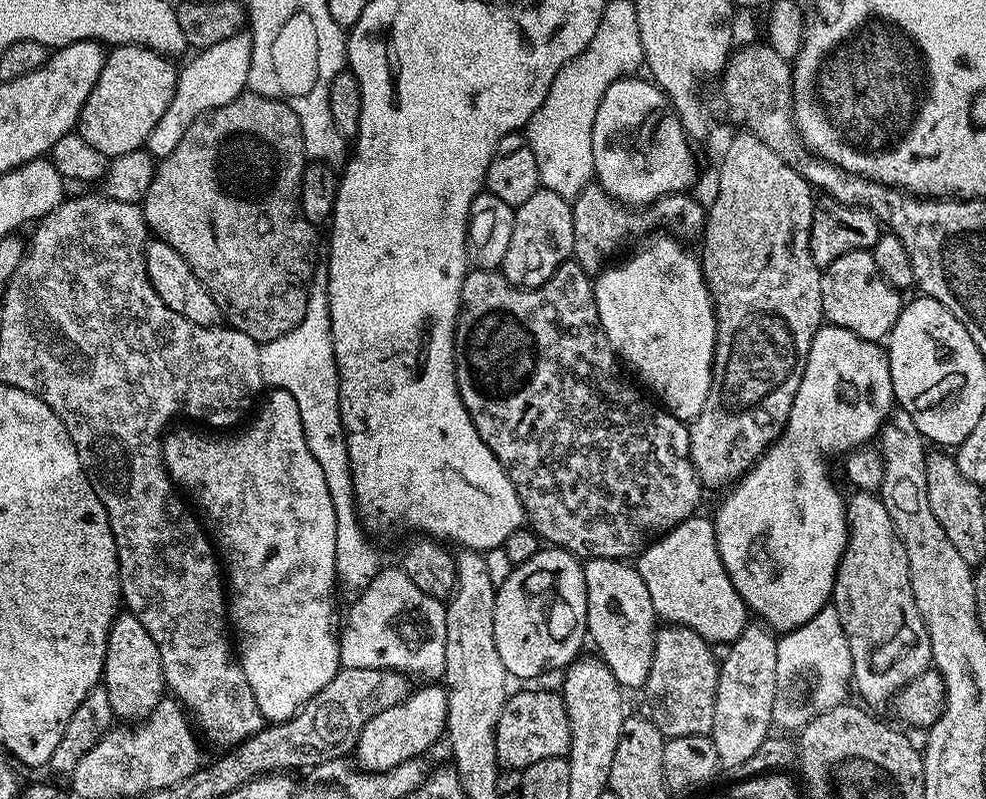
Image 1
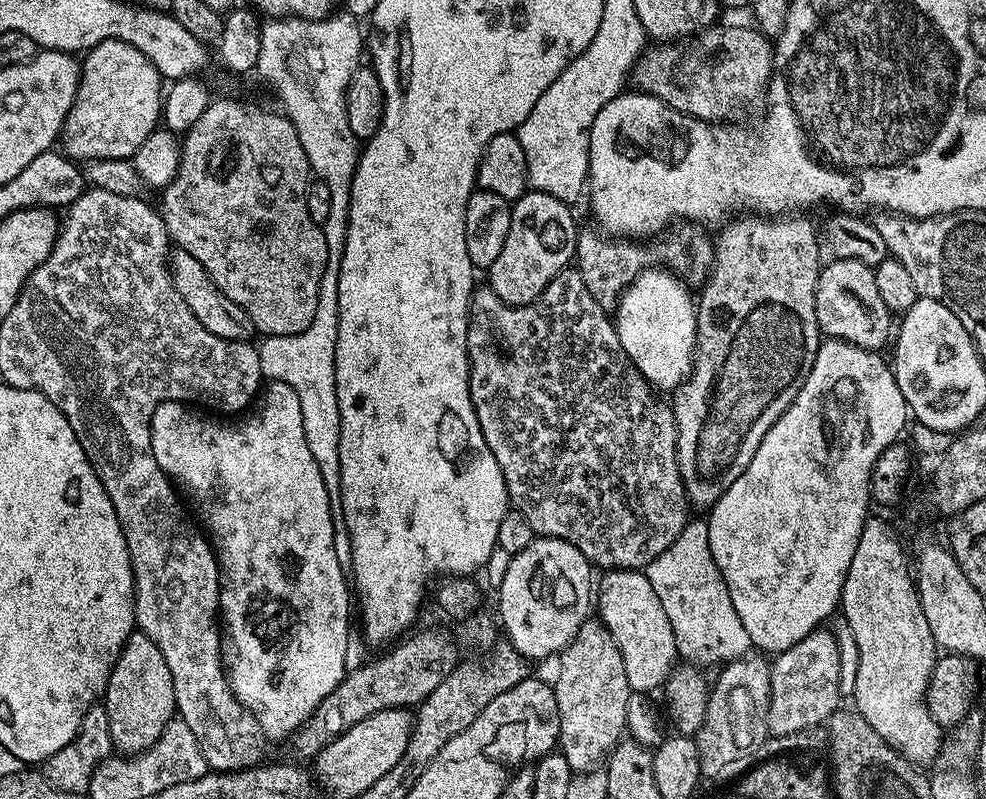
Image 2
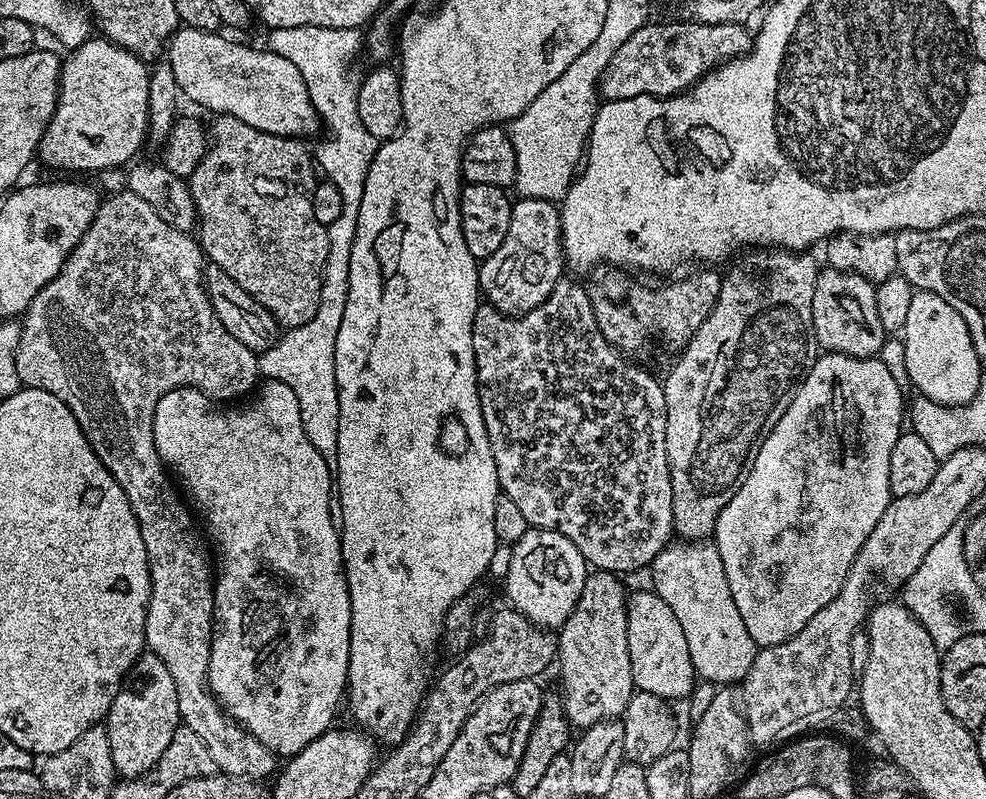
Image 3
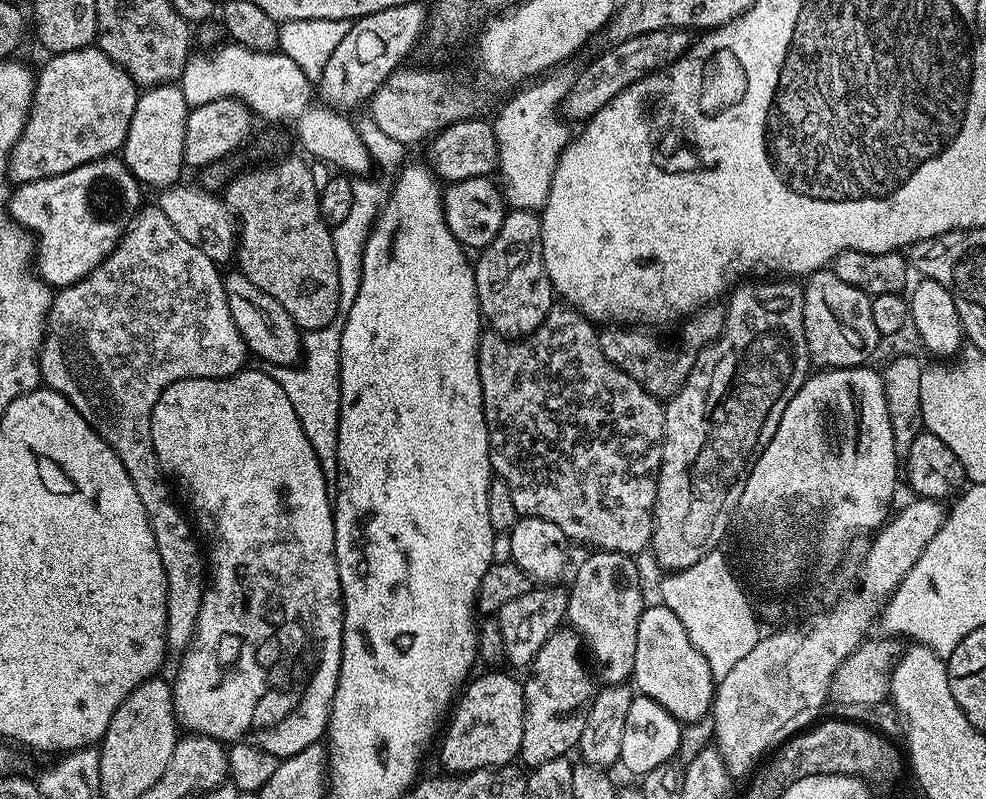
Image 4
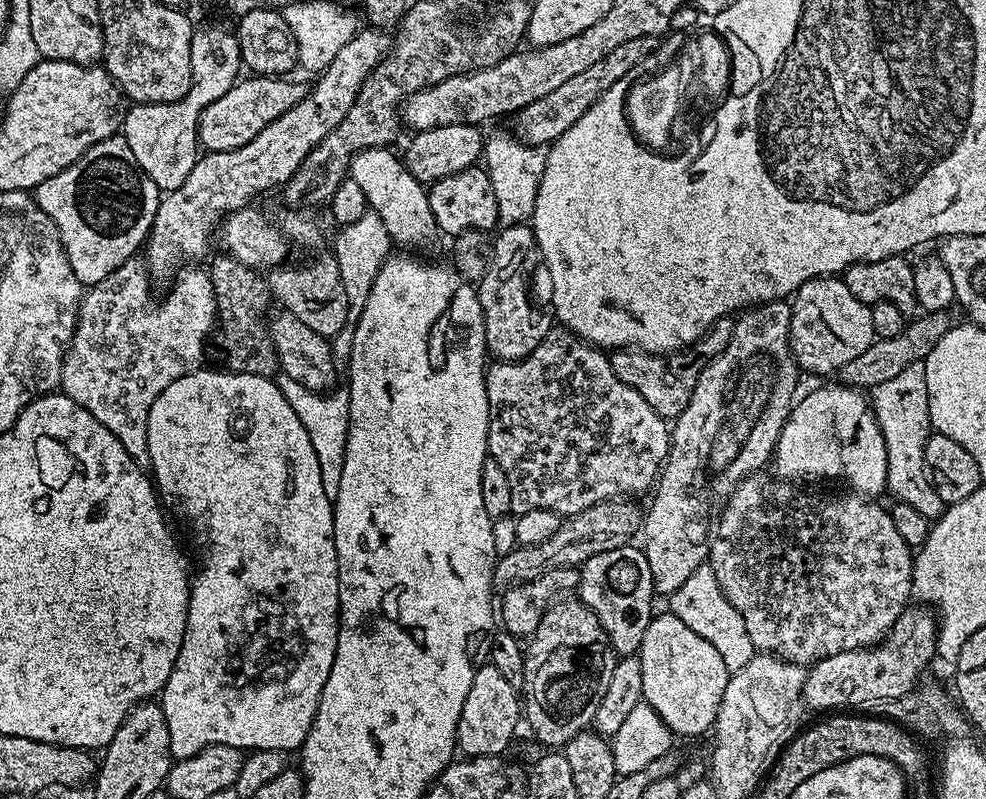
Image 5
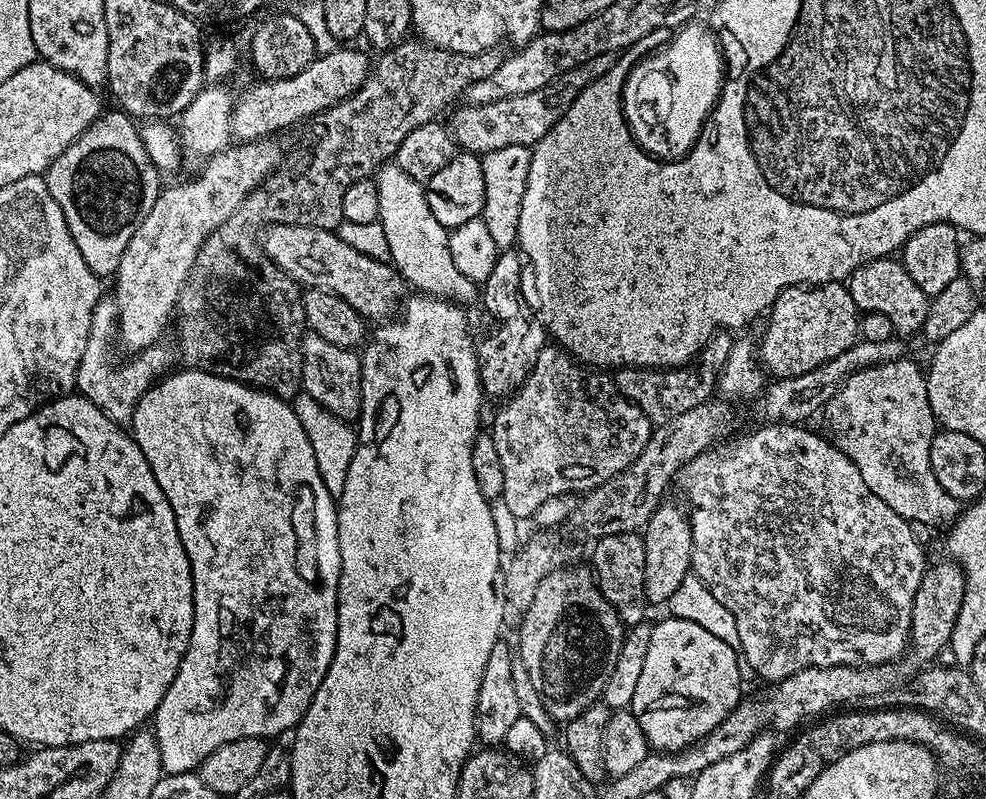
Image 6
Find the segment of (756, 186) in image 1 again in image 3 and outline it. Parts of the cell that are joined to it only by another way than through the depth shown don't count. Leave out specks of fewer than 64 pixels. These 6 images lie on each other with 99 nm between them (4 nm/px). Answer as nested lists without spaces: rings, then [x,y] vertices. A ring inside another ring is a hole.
[[[748,250],[743,253],[744,260],[737,259],[732,269],[727,273],[723,273],[720,282],[720,293],[718,294],[718,302],[714,302],[714,310],[710,310],[710,314],[706,318],[706,322],[702,322],[702,326],[698,326],[698,330],[694,334],[694,338],[690,338],[690,342],[684,348],[684,351],[675,357],[676,365],[668,372],[668,377],[663,377],[664,397],[666,398],[666,454],[668,455],[668,469],[670,470],[670,482],[672,483],[672,527],[675,535],[684,542],[704,542],[709,539],[716,531],[716,523],[718,522],[718,514],[722,514],[722,510],[730,502],[730,498],[734,498],[734,494],[740,488],[740,484],[744,480],[744,473],[747,472],[752,464],[753,458],[758,454],[758,450],[762,446],[762,442],[770,434],[770,430],[774,430],[774,426],[778,422],[778,418],[782,418],[782,414],[786,414],[786,406],[790,406],[792,394],[800,386],[800,381],[804,379],[809,367],[810,361],[813,359],[814,337],[812,334],[812,303],[814,302],[814,286],[816,285],[816,277],[818,275],[818,267],[816,268],[816,260],[812,254],[804,252],[789,252],[787,250]]]

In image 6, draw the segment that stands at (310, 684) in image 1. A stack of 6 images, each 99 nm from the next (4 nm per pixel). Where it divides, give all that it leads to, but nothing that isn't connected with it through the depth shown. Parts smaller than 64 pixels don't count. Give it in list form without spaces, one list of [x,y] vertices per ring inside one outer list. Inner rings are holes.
[[[179,371],[163,377],[148,388],[146,394],[142,394],[130,421],[130,435],[142,450],[146,462],[150,462],[150,470],[154,470],[158,486],[162,486],[162,494],[166,494],[166,502],[170,502],[170,510],[174,510],[178,534],[192,567],[194,626],[190,642],[178,666],[178,674],[174,674],[174,682],[170,682],[170,690],[166,690],[154,717],[155,723],[160,723],[158,739],[164,772],[174,775],[199,769],[204,759],[214,754],[218,746],[226,746],[226,742],[247,736],[273,738],[272,736],[280,736],[283,732],[291,733],[295,729],[306,714],[322,678],[326,678],[326,670],[334,658],[336,595],[340,581],[336,521],[338,504],[326,490],[326,486],[322,486],[322,474],[318,474],[318,462],[314,462],[310,438],[306,438],[306,430],[302,430],[302,422],[298,422],[298,414],[294,414],[291,403],[262,388],[251,388],[248,384],[240,384],[226,376],[215,376],[213,372]]]

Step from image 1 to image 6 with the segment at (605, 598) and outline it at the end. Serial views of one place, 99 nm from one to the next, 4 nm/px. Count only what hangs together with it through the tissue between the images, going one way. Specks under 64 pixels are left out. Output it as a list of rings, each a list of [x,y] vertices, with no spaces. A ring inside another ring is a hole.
[[[667,618],[661,624],[652,624],[650,650],[646,650],[646,662],[642,665],[642,674],[638,678],[638,687],[634,690],[630,710],[642,726],[649,745],[658,752],[677,752],[694,742],[698,742],[714,726],[721,724],[733,708],[740,703],[740,668],[737,649],[726,646],[722,638],[714,638],[710,630],[702,630],[698,622],[686,622]]]

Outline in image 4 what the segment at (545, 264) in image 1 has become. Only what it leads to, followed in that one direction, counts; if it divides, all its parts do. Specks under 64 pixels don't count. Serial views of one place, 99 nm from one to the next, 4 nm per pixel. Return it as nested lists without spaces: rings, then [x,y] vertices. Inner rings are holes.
[[[521,208],[509,211],[502,222],[502,230],[498,232],[494,238],[494,242],[490,242],[488,247],[479,253],[480,261],[475,261],[474,267],[476,269],[476,293],[478,294],[478,302],[480,303],[481,317],[486,321],[487,327],[491,331],[496,332],[500,336],[509,338],[519,338],[521,336],[529,336],[532,331],[538,326],[542,326],[542,322],[546,318],[546,314],[554,307],[554,289],[548,271],[544,269],[544,247],[540,239],[542,238],[542,226],[540,225],[540,216],[535,212],[527,212]]]

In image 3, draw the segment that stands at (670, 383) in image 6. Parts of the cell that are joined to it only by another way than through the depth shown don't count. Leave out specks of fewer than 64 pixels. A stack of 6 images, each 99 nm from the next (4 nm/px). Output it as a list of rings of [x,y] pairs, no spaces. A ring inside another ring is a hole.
[[[715,267],[693,268],[696,268],[693,272],[678,277],[665,288],[644,288],[642,281],[635,280],[632,277],[635,275],[624,270],[597,271],[591,277],[593,280],[587,281],[586,287],[590,306],[594,310],[594,322],[598,322],[602,338],[606,338],[606,342],[610,342],[612,347],[628,358],[636,358],[639,352],[646,351],[655,340],[660,344],[668,344],[672,354],[683,352],[690,338],[694,338],[698,326],[702,326],[710,310],[714,310],[722,279]]]

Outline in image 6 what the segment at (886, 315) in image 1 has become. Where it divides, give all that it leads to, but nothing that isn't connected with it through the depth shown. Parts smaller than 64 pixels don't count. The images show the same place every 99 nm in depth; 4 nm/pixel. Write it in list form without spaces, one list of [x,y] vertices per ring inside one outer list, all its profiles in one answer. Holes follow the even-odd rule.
[[[843,283],[784,288],[767,313],[768,325],[764,328],[764,337],[761,338],[760,344],[758,340],[758,359],[765,373],[769,377],[785,380],[798,374],[806,374],[814,370],[814,366],[830,362],[830,358],[838,358],[842,350],[850,350],[850,346],[856,344],[860,334],[861,315],[854,298],[850,298],[848,289]]]

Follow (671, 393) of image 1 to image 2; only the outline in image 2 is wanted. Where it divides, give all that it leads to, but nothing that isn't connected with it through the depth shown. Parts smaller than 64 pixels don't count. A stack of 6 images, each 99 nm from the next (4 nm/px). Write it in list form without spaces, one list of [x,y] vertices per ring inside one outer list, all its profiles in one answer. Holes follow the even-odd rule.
[[[663,267],[645,268],[617,300],[614,323],[618,342],[622,342],[622,350],[626,350],[632,365],[653,389],[675,390],[692,373],[696,355],[696,306],[688,285]]]

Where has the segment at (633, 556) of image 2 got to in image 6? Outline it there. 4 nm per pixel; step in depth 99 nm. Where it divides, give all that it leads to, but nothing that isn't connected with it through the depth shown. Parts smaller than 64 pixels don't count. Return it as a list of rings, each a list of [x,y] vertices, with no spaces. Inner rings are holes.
[[[546,346],[534,362],[534,370],[496,412],[490,434],[502,461],[502,499],[510,514],[524,522],[546,502],[546,498],[568,493],[583,494],[602,486],[614,474],[626,470],[642,454],[652,436],[651,420],[618,390],[615,379],[607,371],[582,364],[559,346]]]

